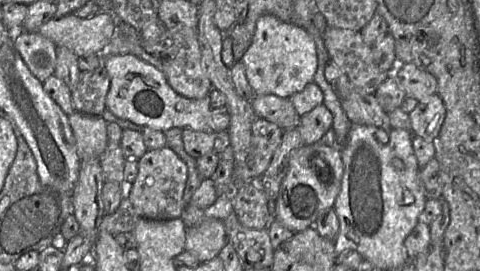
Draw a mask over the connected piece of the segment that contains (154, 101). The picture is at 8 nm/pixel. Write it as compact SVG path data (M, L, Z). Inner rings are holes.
M133 54L101 55L102 64L110 77L106 108L115 116L136 125L166 132L173 127L212 132L208 125L209 94L201 99L190 99L176 93L164 74Z

